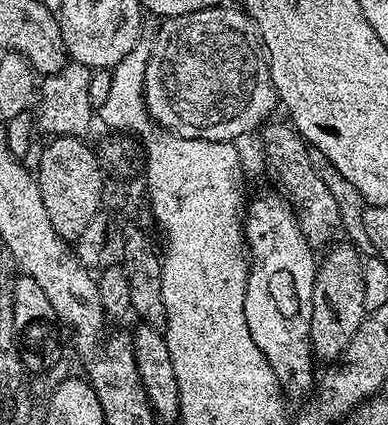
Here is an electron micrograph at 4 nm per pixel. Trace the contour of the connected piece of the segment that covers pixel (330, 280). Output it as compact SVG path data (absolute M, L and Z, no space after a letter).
M343 242L321 257L316 269L314 300L311 312L311 346L313 355L332 362L343 354L350 340L364 322L365 288L363 287L364 258L353 243Z

